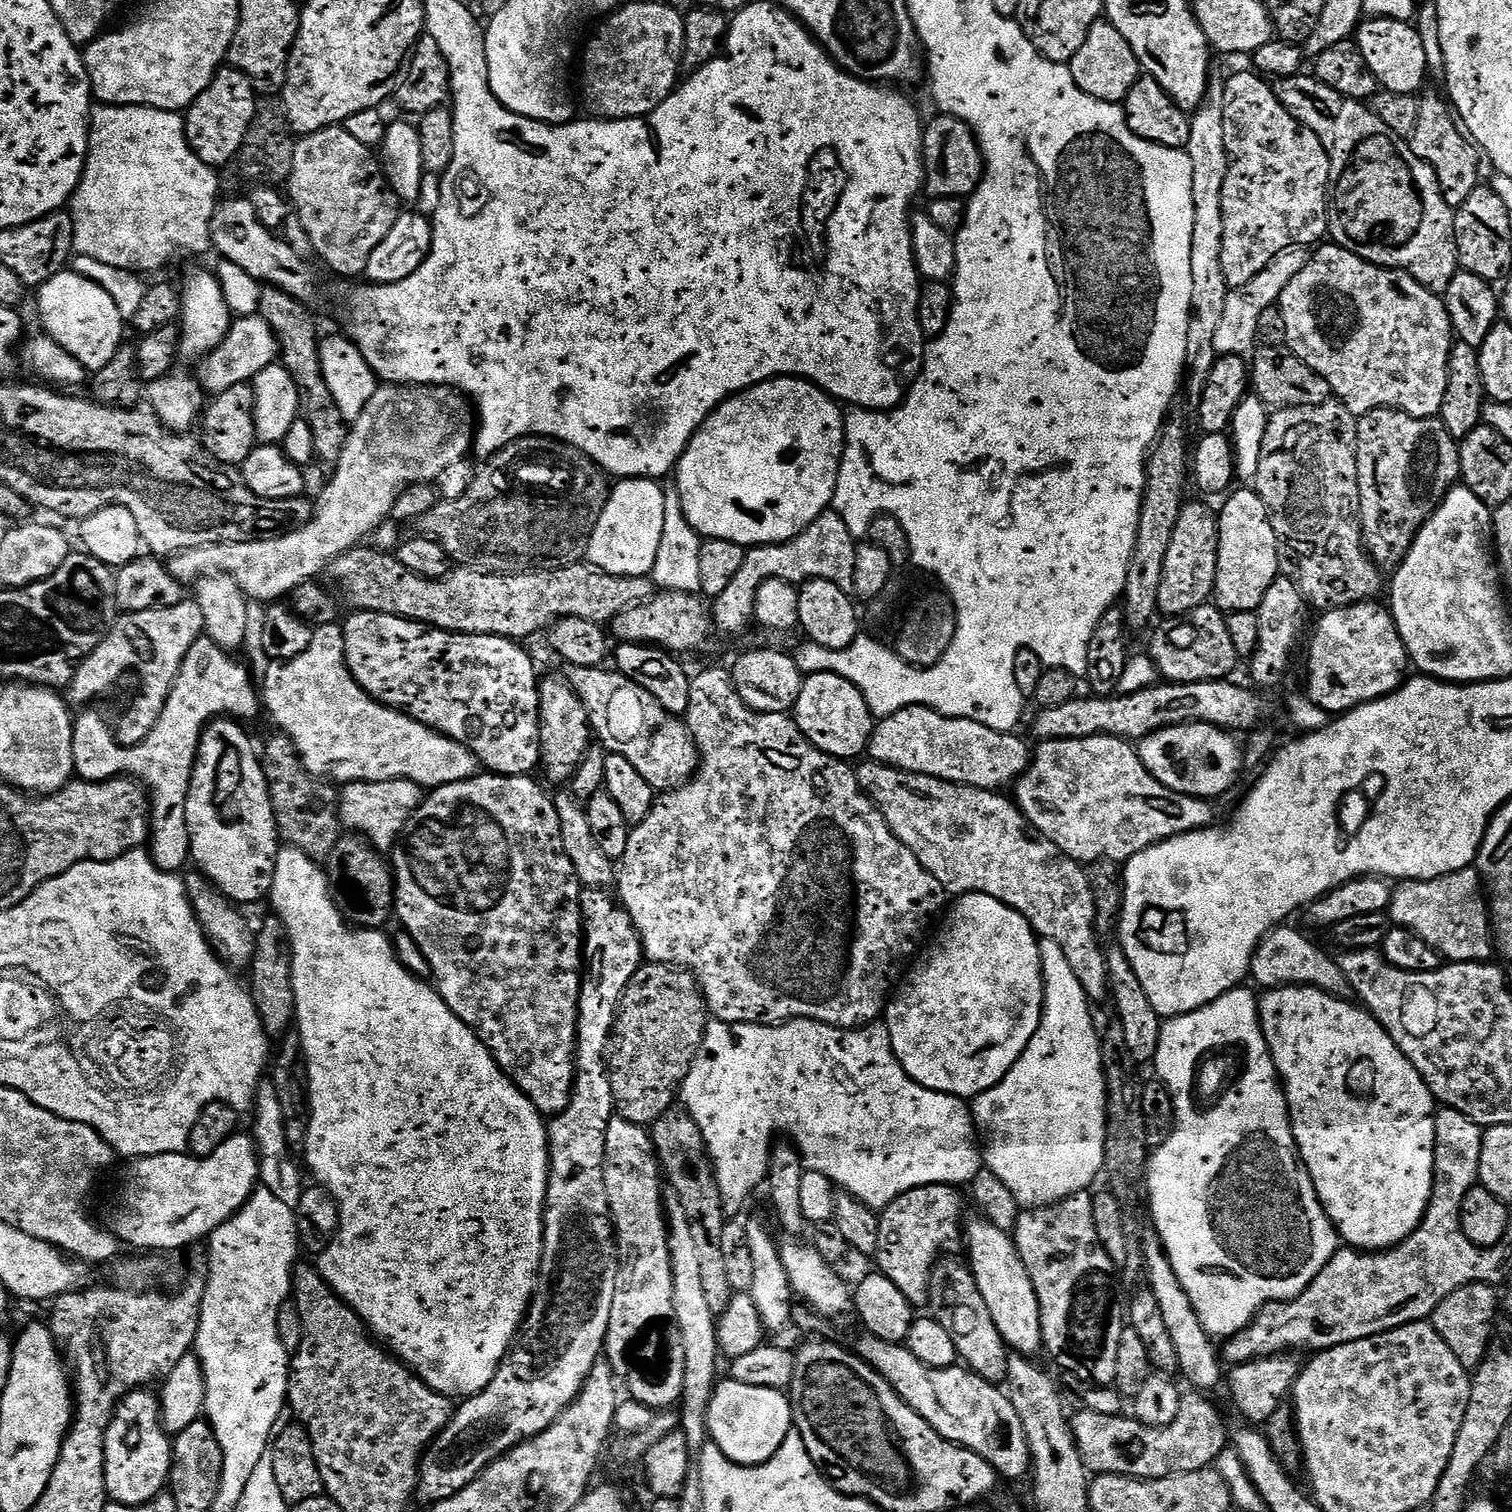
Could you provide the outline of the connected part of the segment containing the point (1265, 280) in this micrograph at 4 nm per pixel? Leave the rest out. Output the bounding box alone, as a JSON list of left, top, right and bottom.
[1214,246,1309,356]

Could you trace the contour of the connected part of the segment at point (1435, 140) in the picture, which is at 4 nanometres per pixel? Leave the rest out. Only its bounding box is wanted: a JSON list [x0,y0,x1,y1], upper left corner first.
[1410,96,1481,210]

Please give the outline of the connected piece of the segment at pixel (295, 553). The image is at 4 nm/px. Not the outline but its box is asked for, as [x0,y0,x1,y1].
[167,384,474,602]

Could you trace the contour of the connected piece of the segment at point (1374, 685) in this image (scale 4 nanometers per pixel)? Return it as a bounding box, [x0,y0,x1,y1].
[1306,602,1410,714]

